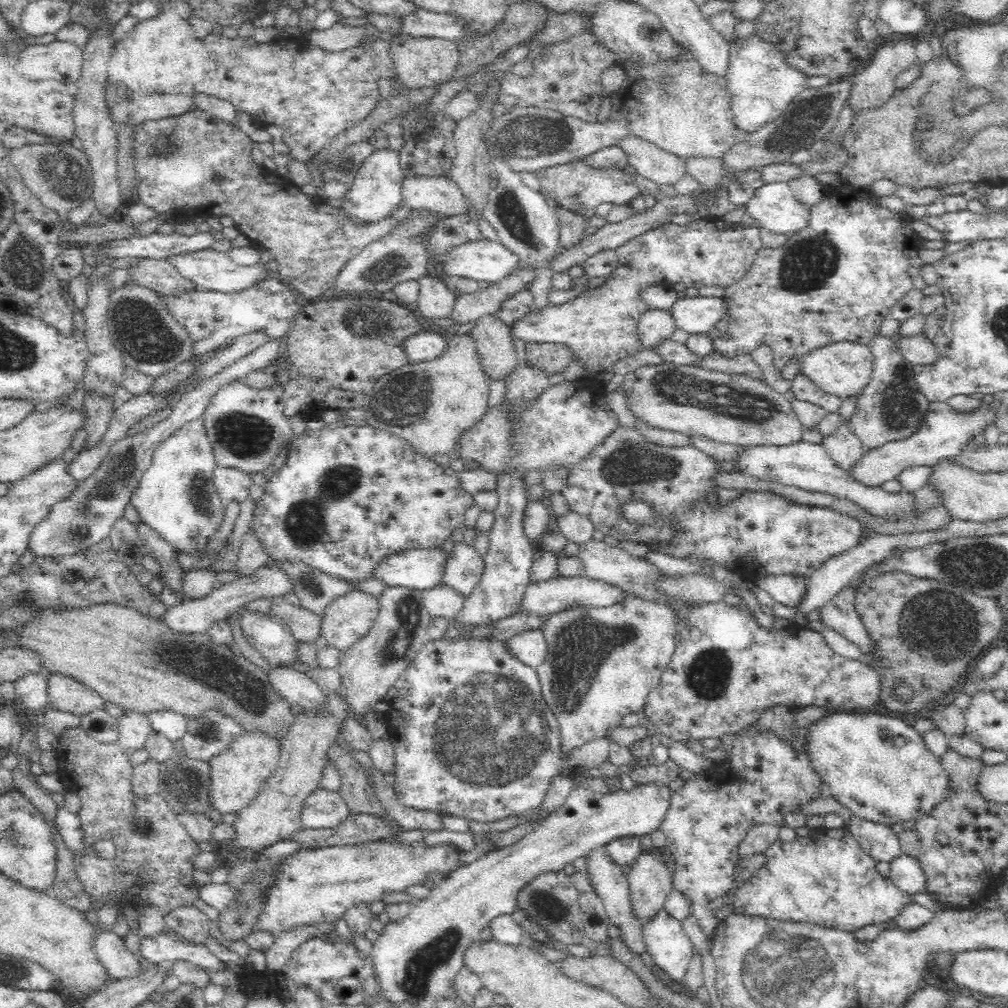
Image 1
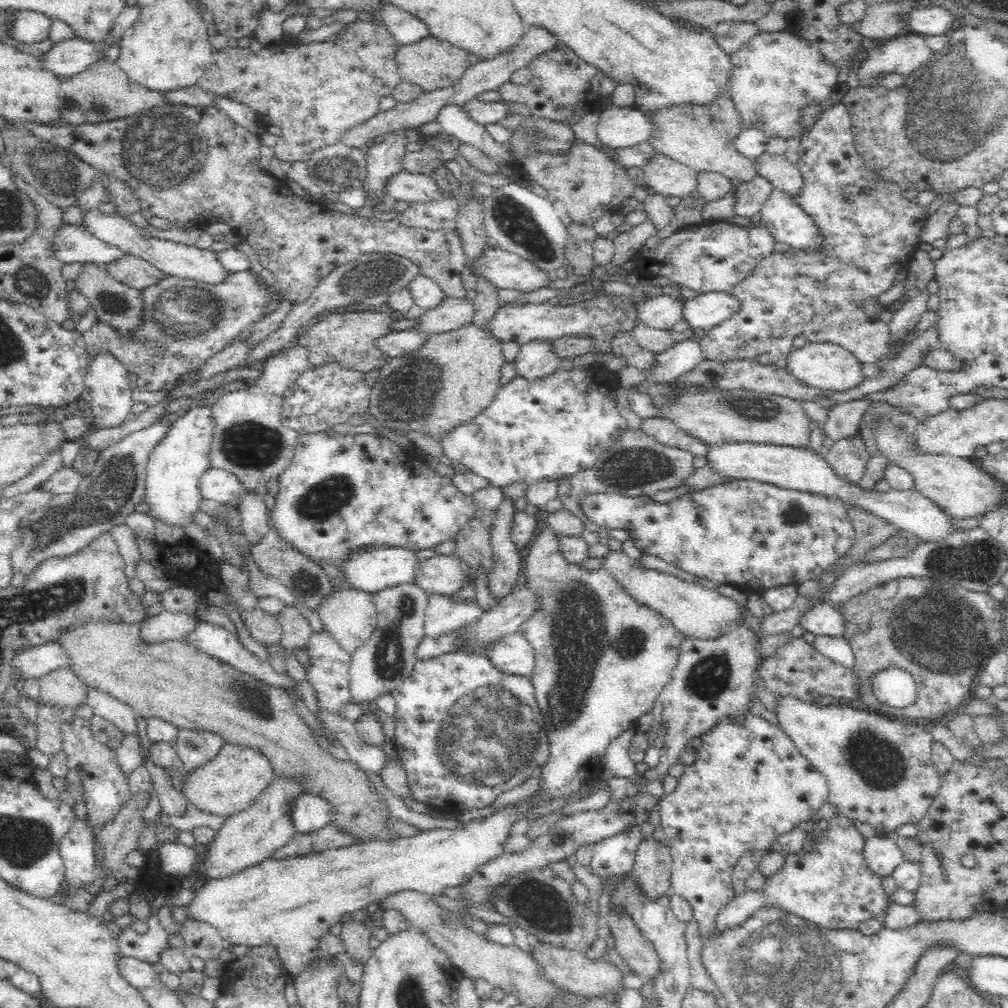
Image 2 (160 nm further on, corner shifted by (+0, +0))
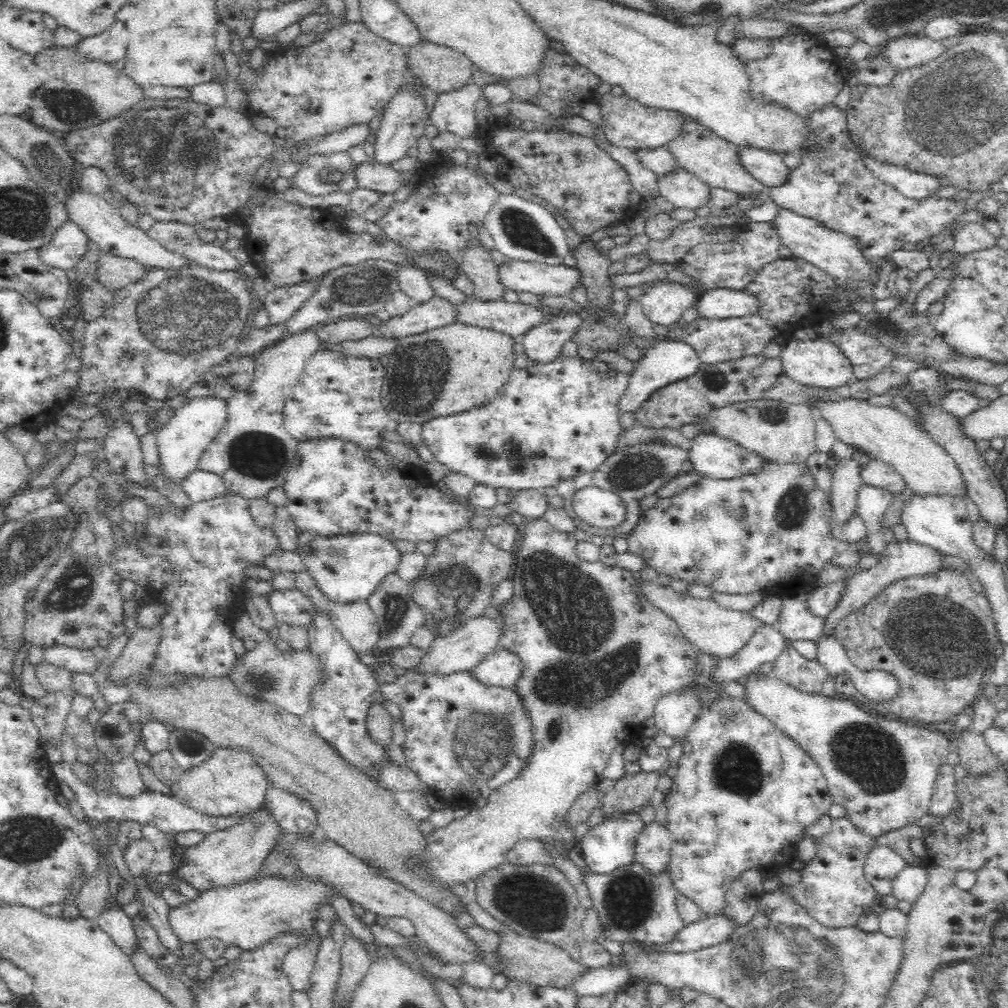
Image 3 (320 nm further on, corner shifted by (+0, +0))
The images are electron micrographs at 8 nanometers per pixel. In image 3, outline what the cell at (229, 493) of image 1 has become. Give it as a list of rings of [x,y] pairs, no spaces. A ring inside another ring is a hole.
[[[200,468],[190,474],[182,484],[184,493],[194,503],[231,494],[231,489],[220,475]]]

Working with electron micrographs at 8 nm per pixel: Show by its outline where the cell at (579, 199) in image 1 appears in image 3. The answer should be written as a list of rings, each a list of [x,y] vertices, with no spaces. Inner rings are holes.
[[[499,126],[481,154],[480,170],[484,174],[488,172],[502,183],[509,182],[529,194],[544,198],[577,234],[591,235],[608,224],[624,221],[624,210],[628,206],[628,196],[634,189],[633,184],[629,181],[627,170],[602,150],[592,137],[562,129],[546,131],[536,127],[526,132],[521,128]],[[546,165],[555,171],[554,178],[550,180],[536,174],[542,170],[548,170],[550,174],[550,168]]]

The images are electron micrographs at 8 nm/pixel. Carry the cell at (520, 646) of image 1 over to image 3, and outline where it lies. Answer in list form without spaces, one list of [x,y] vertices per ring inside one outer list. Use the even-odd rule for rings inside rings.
[[[498,645],[493,653],[487,654],[472,671],[484,681],[504,687],[514,687],[522,674],[522,659],[516,651]]]

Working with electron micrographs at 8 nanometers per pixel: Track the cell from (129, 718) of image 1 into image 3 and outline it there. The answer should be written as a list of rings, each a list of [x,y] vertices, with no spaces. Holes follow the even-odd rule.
[[[133,754],[122,758],[121,761],[113,763],[114,774],[112,774],[113,793],[121,795],[135,795],[144,790],[144,782],[140,776],[139,762]]]

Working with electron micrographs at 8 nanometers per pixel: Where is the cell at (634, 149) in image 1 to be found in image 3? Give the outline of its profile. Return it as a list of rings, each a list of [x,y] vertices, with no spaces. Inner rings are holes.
[[[683,168],[657,175],[657,185],[659,194],[676,207],[696,210],[708,205],[710,186]]]

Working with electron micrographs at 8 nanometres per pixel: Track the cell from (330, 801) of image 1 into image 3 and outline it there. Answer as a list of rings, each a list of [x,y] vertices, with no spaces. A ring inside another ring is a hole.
[[[271,787],[266,790],[265,802],[286,833],[290,835],[319,833],[318,813],[306,799]]]

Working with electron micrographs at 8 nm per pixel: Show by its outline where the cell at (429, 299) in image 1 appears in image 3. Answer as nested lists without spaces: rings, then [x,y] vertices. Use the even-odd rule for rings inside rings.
[[[400,265],[398,286],[411,298],[413,305],[430,302],[436,296],[436,291],[428,279],[428,273],[415,266]]]

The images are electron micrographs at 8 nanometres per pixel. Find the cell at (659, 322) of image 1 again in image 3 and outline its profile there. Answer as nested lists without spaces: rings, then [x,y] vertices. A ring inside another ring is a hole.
[[[660,280],[649,284],[638,303],[645,317],[663,331],[676,324],[681,314],[695,304],[697,297],[684,284]]]

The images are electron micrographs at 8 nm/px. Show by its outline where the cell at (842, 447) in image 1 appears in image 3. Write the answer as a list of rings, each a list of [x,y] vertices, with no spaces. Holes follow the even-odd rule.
[[[856,450],[854,456],[848,460],[837,459],[831,470],[830,499],[833,503],[837,527],[846,524],[854,516],[857,508],[857,497],[864,484],[862,480],[864,465],[860,464],[856,457],[859,453],[860,451]]]

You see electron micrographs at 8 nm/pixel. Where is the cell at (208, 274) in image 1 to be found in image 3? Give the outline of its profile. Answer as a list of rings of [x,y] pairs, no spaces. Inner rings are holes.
[[[79,187],[74,188],[74,192],[68,194],[66,202],[64,203],[65,209],[67,210],[68,218],[72,219],[78,226],[88,235],[88,238],[97,245],[99,250],[103,253],[110,253],[122,258],[130,258],[142,264],[142,266],[149,268],[161,268],[162,270],[184,270],[184,268],[192,268],[192,266],[199,266],[196,261],[192,261],[190,257],[182,255],[180,251],[172,251],[168,249],[166,245],[152,239],[148,236],[142,228],[139,228],[137,224],[128,222],[122,213],[120,212],[120,207],[112,207],[111,203],[104,199],[104,197],[96,196],[94,194],[84,194]]]

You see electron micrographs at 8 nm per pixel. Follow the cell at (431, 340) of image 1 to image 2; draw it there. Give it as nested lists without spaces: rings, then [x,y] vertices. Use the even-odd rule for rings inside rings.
[[[414,328],[393,331],[376,340],[376,346],[390,358],[403,357],[406,354],[422,349],[429,334]]]

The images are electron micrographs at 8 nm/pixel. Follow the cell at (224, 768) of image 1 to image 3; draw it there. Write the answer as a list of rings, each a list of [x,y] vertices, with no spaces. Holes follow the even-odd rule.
[[[216,747],[214,752],[202,764],[185,771],[180,776],[180,780],[169,787],[172,795],[180,800],[182,804],[194,808],[202,814],[242,817],[264,804],[266,790],[272,786],[264,774],[264,770],[262,770],[258,761],[252,757],[252,754],[237,748]]]

